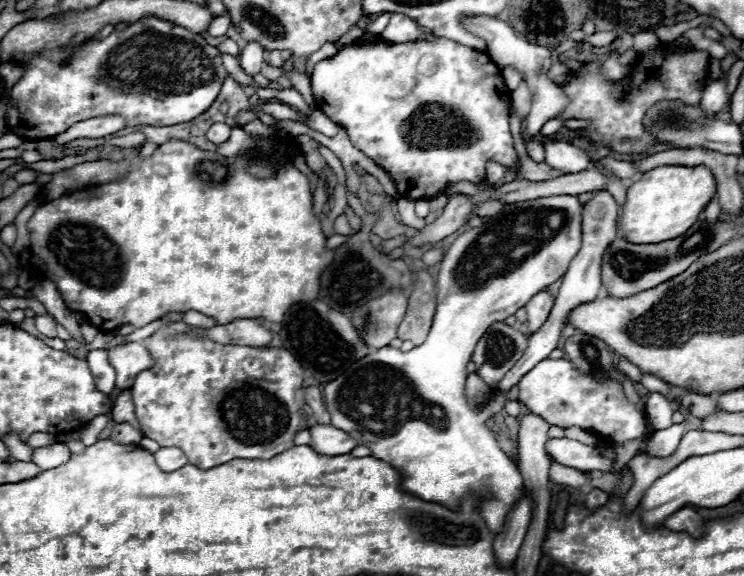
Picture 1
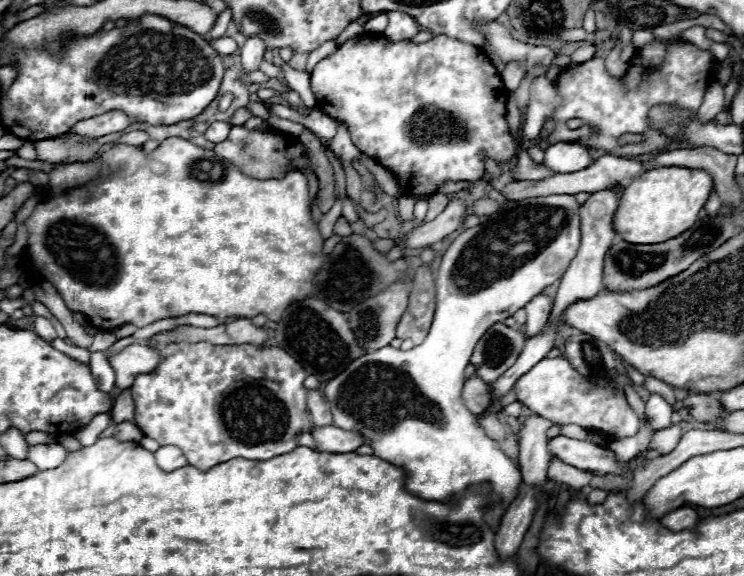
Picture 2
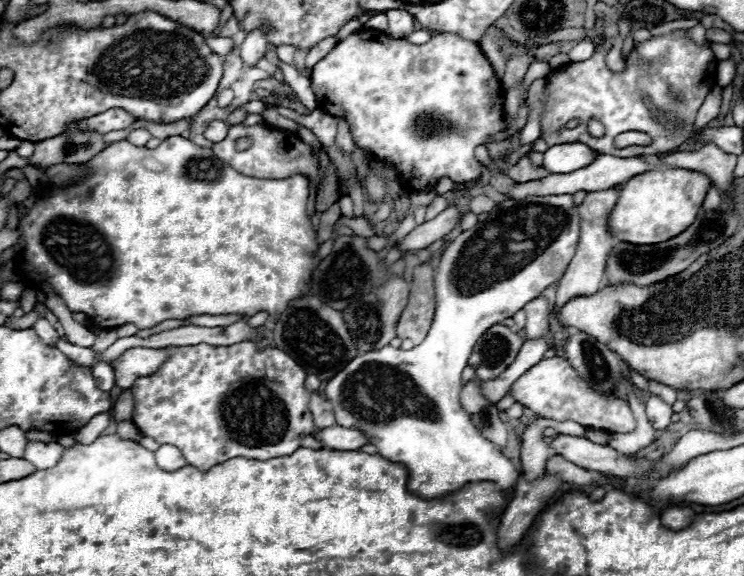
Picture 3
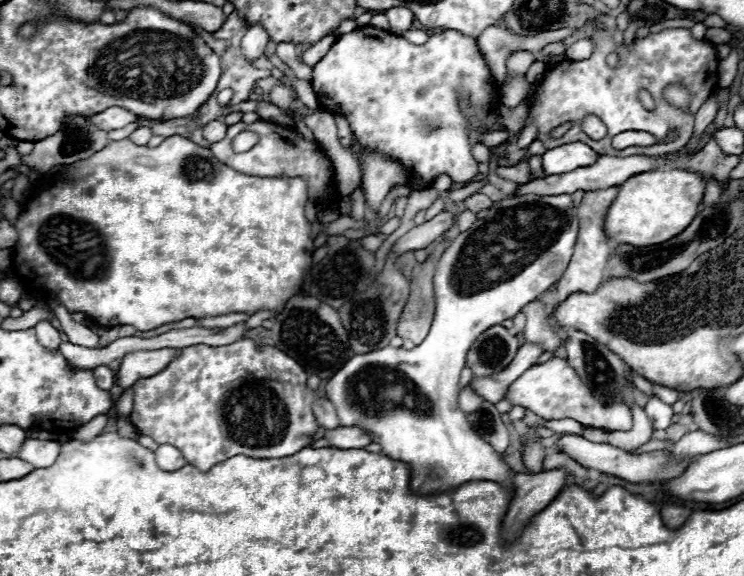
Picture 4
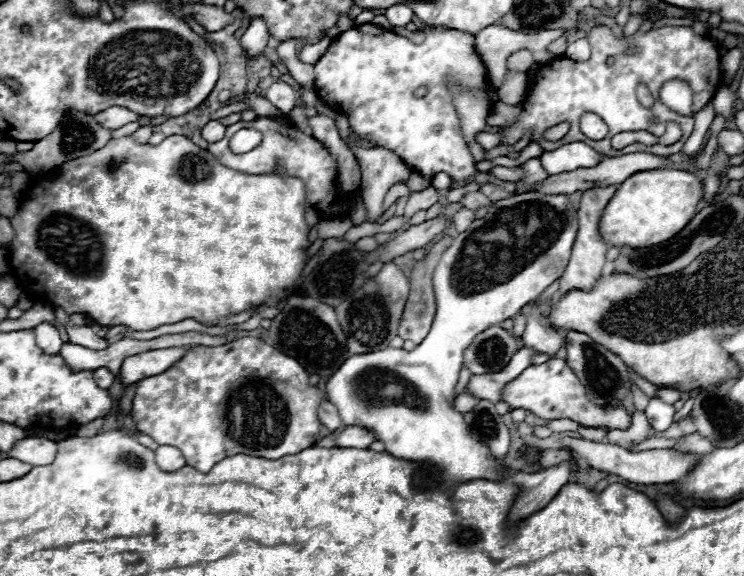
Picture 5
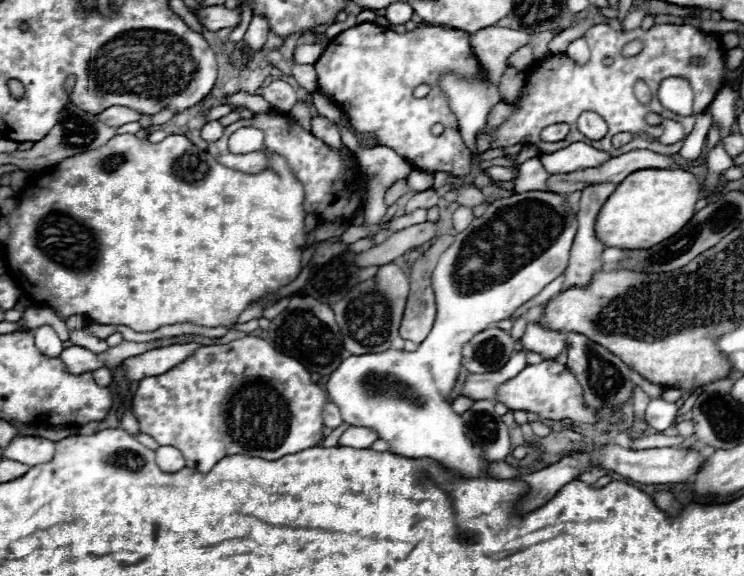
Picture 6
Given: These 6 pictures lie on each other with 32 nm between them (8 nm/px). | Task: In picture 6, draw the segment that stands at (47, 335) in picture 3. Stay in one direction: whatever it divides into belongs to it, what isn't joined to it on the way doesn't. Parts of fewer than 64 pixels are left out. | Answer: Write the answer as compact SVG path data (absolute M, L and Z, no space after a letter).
M38 326L34 330L34 336L36 336L36 346L40 348L42 354L48 354L50 358L60 356L62 340L58 338L58 334L54 332L52 326Z

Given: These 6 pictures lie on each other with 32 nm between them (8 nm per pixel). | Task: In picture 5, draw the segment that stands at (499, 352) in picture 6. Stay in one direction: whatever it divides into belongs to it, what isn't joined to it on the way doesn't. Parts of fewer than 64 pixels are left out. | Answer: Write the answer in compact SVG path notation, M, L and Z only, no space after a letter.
M492 326L478 334L464 352L464 366L472 374L500 372L516 354L518 338L500 326Z

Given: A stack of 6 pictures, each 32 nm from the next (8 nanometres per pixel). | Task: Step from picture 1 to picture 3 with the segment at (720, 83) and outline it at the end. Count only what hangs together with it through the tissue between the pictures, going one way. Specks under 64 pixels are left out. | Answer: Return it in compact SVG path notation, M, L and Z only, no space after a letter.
M712 86L712 90L708 92L704 104L700 106L700 110L696 114L696 126L702 128L710 120L714 120L718 116L718 112L720 112L720 106L722 106L722 88L720 86Z

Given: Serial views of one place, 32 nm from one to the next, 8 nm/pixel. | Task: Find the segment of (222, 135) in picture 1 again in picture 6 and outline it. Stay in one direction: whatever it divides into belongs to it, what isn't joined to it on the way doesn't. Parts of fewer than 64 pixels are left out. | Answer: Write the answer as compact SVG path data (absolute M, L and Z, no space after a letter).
M216 120L208 122L208 124L202 128L202 138L204 138L206 142L216 142L216 140L222 138L222 134L224 134L224 126L222 126L220 122L216 122Z

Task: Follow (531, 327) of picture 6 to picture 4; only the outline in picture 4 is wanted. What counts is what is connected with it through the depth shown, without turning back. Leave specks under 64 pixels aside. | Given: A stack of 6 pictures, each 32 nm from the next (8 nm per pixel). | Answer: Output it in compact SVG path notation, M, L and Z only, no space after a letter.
M532 300L530 304L526 304L522 308L522 312L526 314L526 328L524 328L524 340L526 342L536 342L540 346L544 346L544 350L554 352L562 340L558 338L558 334L552 330L550 322L548 322L548 312L544 308L544 302Z

